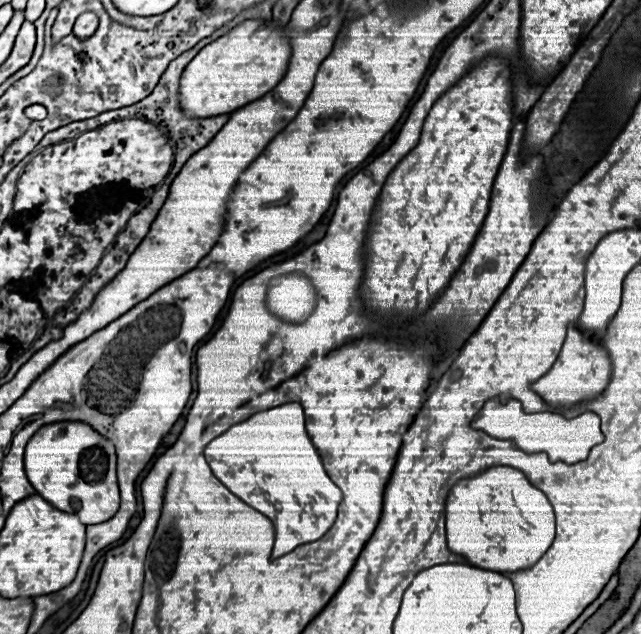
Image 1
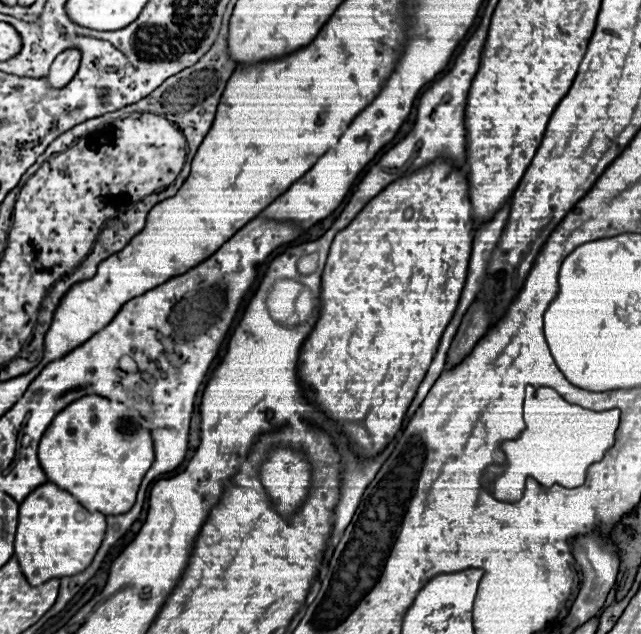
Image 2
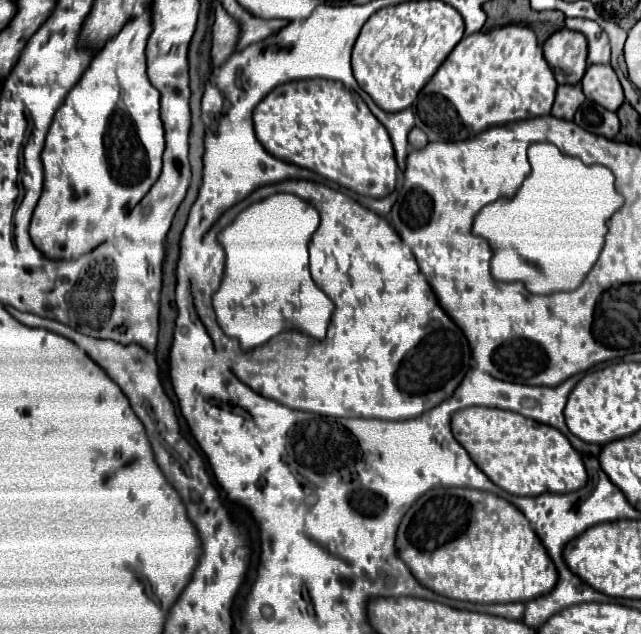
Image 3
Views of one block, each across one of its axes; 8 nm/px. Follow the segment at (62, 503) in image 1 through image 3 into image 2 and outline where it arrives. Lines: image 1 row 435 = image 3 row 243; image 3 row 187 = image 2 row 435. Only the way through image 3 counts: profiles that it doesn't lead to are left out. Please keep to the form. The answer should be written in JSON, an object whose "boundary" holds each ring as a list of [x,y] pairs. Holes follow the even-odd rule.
{"boundary":[[[82,396],[76,402],[68,404],[48,426],[40,440],[38,458],[50,482],[58,484],[62,490],[68,490],[84,508],[108,514],[124,514],[132,508],[136,500],[138,486],[144,474],[154,464],[154,442],[152,432],[144,424],[132,420],[130,408],[120,402],[112,402],[102,396]]]}

